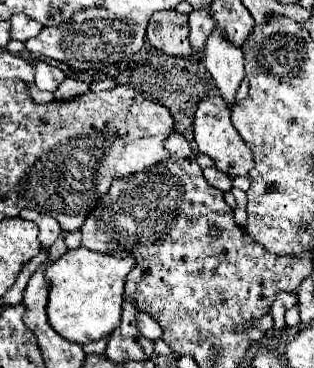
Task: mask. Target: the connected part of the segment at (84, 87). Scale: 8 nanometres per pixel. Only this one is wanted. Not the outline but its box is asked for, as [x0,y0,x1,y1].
[54,80,90,100]

